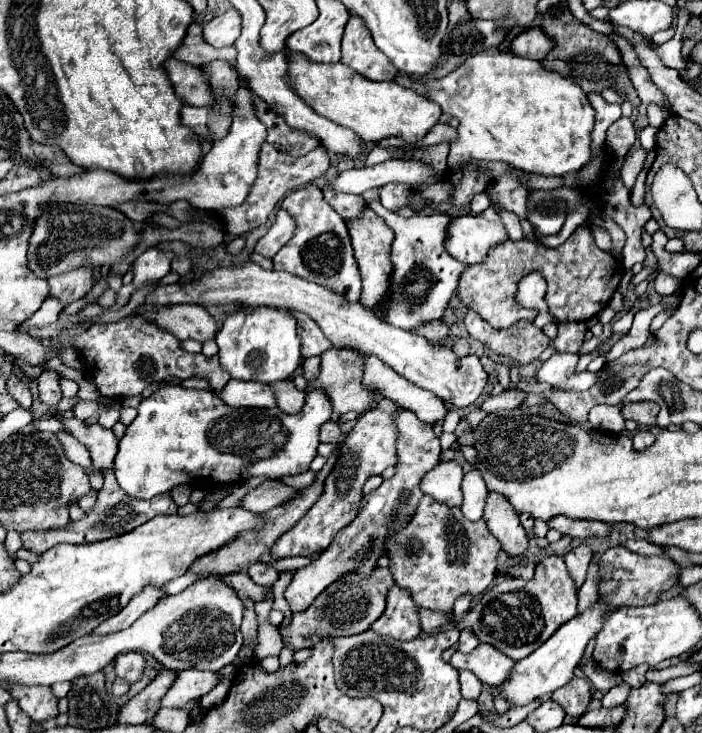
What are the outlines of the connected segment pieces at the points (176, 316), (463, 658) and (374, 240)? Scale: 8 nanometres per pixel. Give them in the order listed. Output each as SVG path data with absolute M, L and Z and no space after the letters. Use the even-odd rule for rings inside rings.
M169 304L169 308L153 308L153 312L139 312L139 316L155 322L155 324L161 326L163 330L171 332L173 336L177 336L179 340L193 338L193 340L205 342L205 340L209 340L209 338L215 338L215 332L217 332L215 320L213 320L213 318L207 314L207 310L201 308L199 304Z
M479 644L469 654L463 654L457 650L451 656L449 664L457 670L459 668L471 670L481 682L485 682L489 686L497 686L497 684L505 682L515 666L515 662L509 660L509 656L505 656L503 652L497 652L497 648L493 648L489 644Z
M369 206L361 210L359 218L347 220L347 228L349 228L349 236L353 242L353 250L355 250L355 260L361 270L361 280L363 280L361 304L367 308L375 308L385 298L387 288L389 288L389 276L393 270L391 260L389 260L389 248L395 238L395 232Z

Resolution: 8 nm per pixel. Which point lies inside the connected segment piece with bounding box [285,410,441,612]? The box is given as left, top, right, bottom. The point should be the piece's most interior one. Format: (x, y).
(357, 548)

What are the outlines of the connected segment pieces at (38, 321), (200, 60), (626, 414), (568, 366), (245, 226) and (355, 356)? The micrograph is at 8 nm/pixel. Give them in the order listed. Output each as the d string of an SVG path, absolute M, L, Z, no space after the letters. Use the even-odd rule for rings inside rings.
M47 298L43 302L43 306L29 320L25 320L25 324L21 324L17 328L17 332L27 332L29 328L45 328L45 326L49 326L49 324L53 324L57 320L57 314L61 310L63 310L63 304L61 302Z
M191 24L189 30L187 30L187 36L181 44L181 50L177 48L173 52L173 58L181 58L183 62L191 64L191 66L205 66L213 60L227 60L231 64L235 64L235 56L237 56L237 50L231 46L231 48L213 48L211 44L205 42L203 38L203 30L199 24Z
M643 400L637 404L623 404L621 406L621 414L625 420L635 420L639 426L653 426L655 418L657 418L657 404Z
M557 352L553 354L547 362L537 372L539 382L547 382L551 386L559 386L563 390L589 390L605 370L599 370L595 374L591 372L581 372L575 374L575 364L579 362L581 354L571 354L571 352Z
M265 142L261 146L261 152L259 152L259 176L255 180L255 186L251 188L249 192L249 200L245 200L241 206L237 208L229 208L229 210L223 210L219 212L221 216L221 222L225 224L225 230L233 236L237 234L243 234L243 232L249 232L261 224L267 222L267 216L269 212L275 208L275 204L283 198L283 192L289 192L289 190L297 190L317 178L321 178L329 168L329 156L323 148L315 148L313 152L305 154L305 156L285 156L285 170L283 170L283 152L273 148L269 142Z
M331 348L321 356L321 374L315 382L311 382L309 390L325 388L331 402L333 412L365 412L377 396L369 396L365 388L361 388L361 354L349 348Z

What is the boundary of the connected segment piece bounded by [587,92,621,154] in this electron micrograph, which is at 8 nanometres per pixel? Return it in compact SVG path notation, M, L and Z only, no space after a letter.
M591 92L587 96L589 96L591 106L597 112L597 116L595 116L597 122L595 122L595 130L593 130L593 154L595 154L605 144L605 132L607 132L607 128L621 116L621 106L605 102L597 92Z

